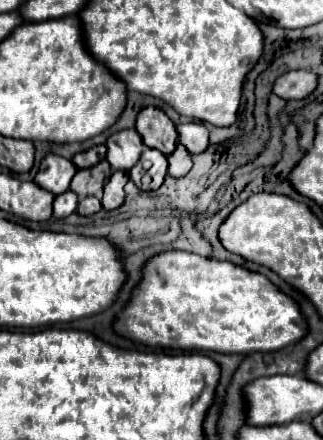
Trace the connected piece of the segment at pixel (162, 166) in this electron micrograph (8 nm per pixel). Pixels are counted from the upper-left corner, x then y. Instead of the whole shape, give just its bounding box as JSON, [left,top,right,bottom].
[140,148,168,190]

